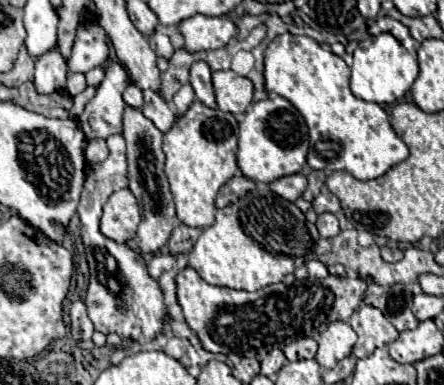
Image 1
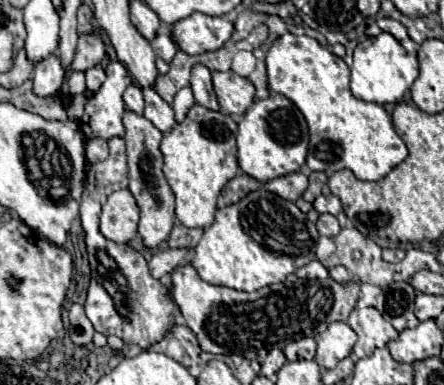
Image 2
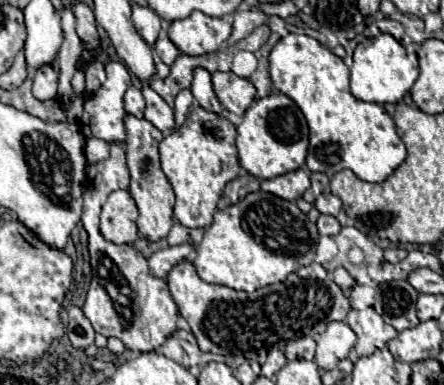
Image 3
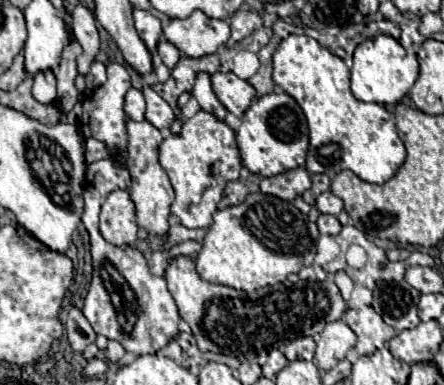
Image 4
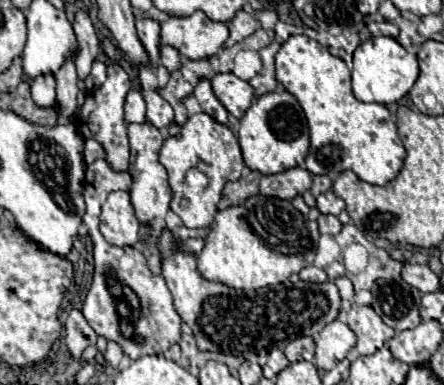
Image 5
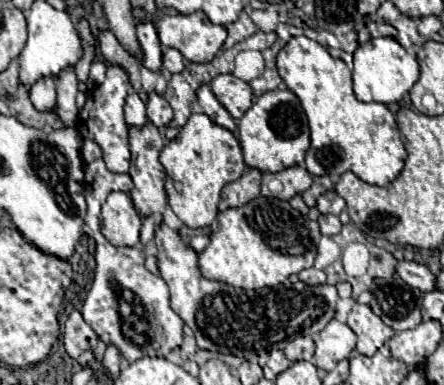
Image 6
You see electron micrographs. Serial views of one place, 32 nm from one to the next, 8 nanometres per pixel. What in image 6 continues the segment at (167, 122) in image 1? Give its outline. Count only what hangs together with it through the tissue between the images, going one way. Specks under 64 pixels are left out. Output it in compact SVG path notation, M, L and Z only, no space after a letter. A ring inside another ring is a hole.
M150 92L148 94L150 96L150 100L148 100L148 120L154 124L154 126L158 126L158 128L166 128L168 124L170 124L170 120L172 120L172 108L170 108L170 104L164 100L164 98L160 98L160 96L156 96L154 92Z

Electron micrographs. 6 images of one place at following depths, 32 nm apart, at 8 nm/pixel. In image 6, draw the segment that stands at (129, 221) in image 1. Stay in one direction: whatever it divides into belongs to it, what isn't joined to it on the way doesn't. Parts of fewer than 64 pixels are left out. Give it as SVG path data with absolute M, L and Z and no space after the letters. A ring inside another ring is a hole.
M112 192L102 206L102 234L114 246L136 246L142 220L126 192Z

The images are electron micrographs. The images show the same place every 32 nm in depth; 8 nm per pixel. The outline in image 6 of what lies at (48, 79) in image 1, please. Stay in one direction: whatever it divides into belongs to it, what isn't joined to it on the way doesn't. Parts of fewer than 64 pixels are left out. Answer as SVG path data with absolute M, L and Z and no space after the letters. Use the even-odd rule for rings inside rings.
M42 78L30 88L30 100L38 112L52 112L56 108L56 90L52 78Z

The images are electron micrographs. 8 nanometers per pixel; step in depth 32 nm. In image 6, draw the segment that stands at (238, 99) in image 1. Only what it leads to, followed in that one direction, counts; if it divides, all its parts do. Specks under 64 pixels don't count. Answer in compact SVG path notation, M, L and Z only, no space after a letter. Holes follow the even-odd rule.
M220 74L210 82L210 90L218 102L230 112L234 120L240 120L244 112L252 106L252 88L244 80L232 74Z

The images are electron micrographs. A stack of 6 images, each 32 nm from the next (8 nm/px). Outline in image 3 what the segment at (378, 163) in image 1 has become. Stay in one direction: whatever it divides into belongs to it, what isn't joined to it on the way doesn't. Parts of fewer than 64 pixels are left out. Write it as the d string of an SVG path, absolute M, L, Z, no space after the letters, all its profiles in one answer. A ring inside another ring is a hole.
M288 34L286 38L282 38L270 52L270 76L274 88L290 96L306 116L310 128L310 148L306 156L306 166L310 172L324 172L328 176L334 176L336 172L350 168L360 180L380 184L404 162L406 146L396 134L394 118L384 110L384 106L368 104L352 96L348 66L342 62L342 58L318 44L318 40L298 34Z

